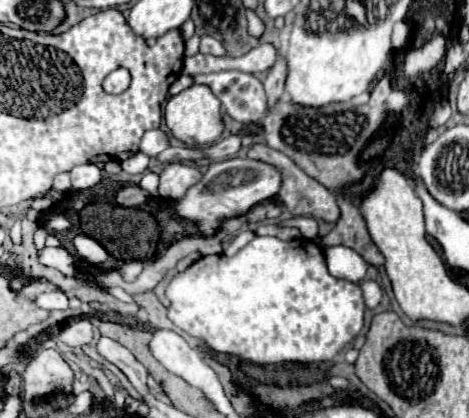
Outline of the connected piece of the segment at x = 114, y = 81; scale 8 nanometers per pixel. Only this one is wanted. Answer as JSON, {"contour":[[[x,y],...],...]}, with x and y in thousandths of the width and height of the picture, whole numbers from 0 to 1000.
{"contour":[[[254,163],[254,167],[237,172],[237,177],[224,187],[220,211],[224,211],[232,225],[258,225],[258,220],[267,220],[267,215],[275,211],[275,201],[279,201],[279,177],[275,177],[275,167]]]}

